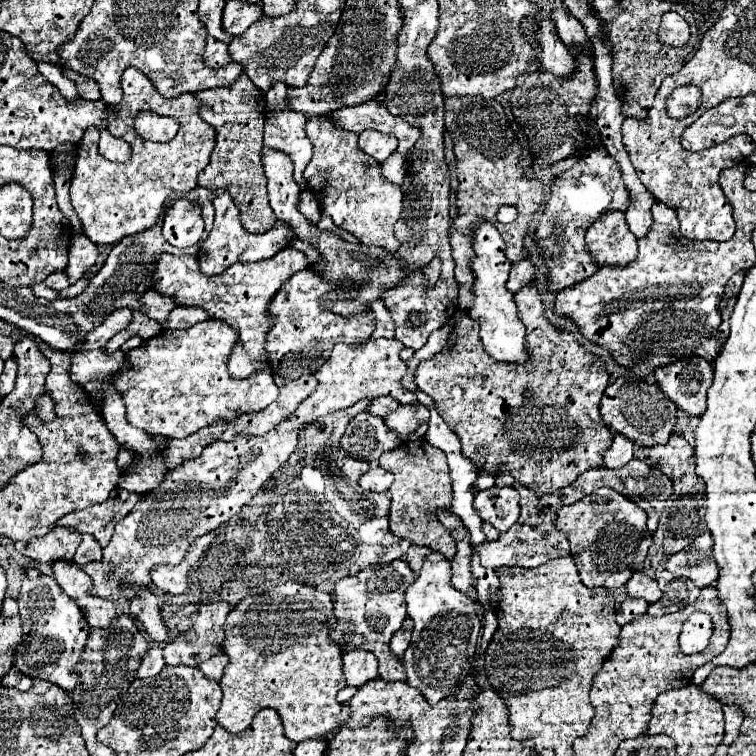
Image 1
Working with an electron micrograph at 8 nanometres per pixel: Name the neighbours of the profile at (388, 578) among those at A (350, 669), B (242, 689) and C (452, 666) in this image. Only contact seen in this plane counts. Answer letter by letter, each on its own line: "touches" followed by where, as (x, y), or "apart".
A: touches (371, 652)
B: touches (335, 625)
C: touches (405, 595)

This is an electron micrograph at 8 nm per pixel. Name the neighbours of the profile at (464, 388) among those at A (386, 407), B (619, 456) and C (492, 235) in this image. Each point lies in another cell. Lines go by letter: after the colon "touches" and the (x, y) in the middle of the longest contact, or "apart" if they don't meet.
A: apart
B: touches (607, 448)
C: touches (485, 347)

